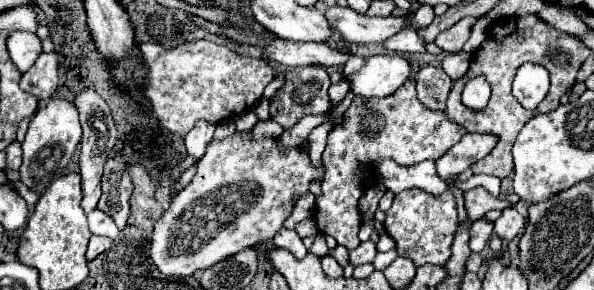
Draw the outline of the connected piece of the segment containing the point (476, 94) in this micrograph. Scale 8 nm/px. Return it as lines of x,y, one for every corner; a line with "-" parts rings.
474,76
464,84
462,104
474,112
480,112
488,106
490,100
490,84
484,76

